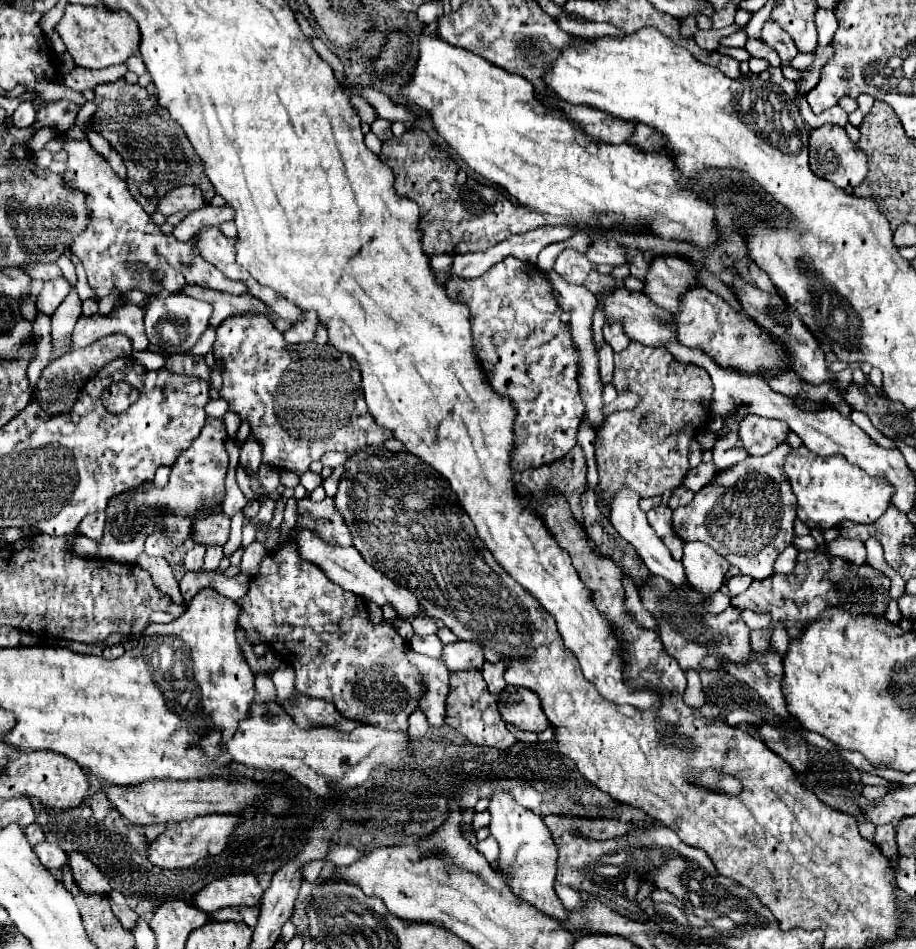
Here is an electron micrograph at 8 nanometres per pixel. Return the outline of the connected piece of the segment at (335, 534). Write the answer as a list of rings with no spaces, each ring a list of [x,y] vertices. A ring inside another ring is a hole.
[[[308,497],[298,501],[298,521],[294,531],[302,531],[302,529],[318,531],[322,539],[340,547],[352,545],[350,529],[346,527],[342,513],[336,511],[336,503],[332,497],[326,497],[320,503],[314,503]]]

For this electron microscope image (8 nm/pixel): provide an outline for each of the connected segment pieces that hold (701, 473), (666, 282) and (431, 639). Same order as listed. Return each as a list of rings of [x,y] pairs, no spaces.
[[[700,463],[696,469],[690,469],[690,471],[686,473],[686,479],[682,479],[682,483],[680,483],[678,487],[696,493],[696,491],[700,491],[714,475],[716,475],[714,463]]]
[[[656,255],[648,261],[644,275],[644,293],[650,301],[658,303],[666,311],[676,311],[680,295],[696,285],[694,267],[676,255]]]
[[[414,635],[412,641],[410,641],[410,647],[416,651],[416,653],[422,653],[422,655],[428,655],[428,657],[440,657],[442,655],[442,643],[438,639],[438,635]]]

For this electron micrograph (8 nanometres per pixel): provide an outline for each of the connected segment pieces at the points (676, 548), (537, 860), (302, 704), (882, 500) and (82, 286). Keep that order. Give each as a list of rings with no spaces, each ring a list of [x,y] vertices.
[[[668,535],[664,539],[664,545],[670,547],[670,553],[674,555],[674,559],[680,559],[682,557],[682,547],[684,547],[684,541],[678,537],[678,535]]]
[[[496,791],[490,797],[490,835],[498,841],[500,845],[500,859],[498,859],[498,869],[506,883],[512,887],[512,891],[526,899],[530,905],[534,905],[538,911],[552,915],[556,919],[566,917],[566,909],[562,907],[560,899],[556,897],[552,883],[556,877],[556,863],[558,863],[558,847],[552,839],[550,829],[544,825],[542,817],[536,815],[530,809],[520,807],[514,797],[508,791]]]
[[[294,695],[294,699],[296,701],[284,709],[296,721],[296,725],[302,729],[310,729],[312,725],[326,723],[326,725],[338,727],[340,731],[352,731],[358,725],[358,723],[342,717],[338,713],[338,709],[334,707],[334,703],[330,703],[326,699],[310,699],[306,695]]]
[[[798,447],[788,455],[784,471],[798,499],[798,519],[810,529],[830,529],[844,519],[854,523],[874,523],[890,505],[890,497],[894,493],[888,483],[868,477],[842,455],[822,457],[806,451],[806,447]]]
[[[79,262],[76,266],[76,273],[77,273],[77,283],[75,285],[75,290],[78,293],[80,299],[86,300],[86,299],[95,299],[95,293],[90,288],[88,282],[85,270],[83,268],[83,265],[81,262]]]

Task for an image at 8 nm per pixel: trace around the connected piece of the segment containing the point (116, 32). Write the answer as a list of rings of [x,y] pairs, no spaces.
[[[68,3],[64,17],[56,25],[56,33],[62,37],[74,63],[86,69],[104,69],[124,63],[140,43],[140,31],[134,19],[130,19],[126,11],[110,11],[108,7],[82,7]]]

